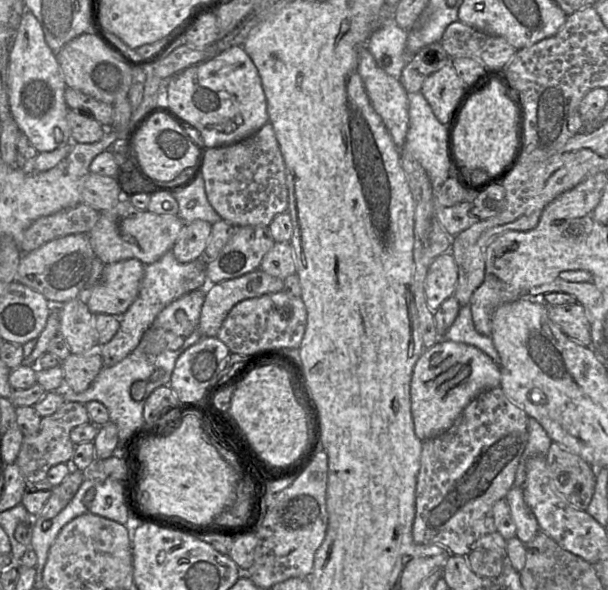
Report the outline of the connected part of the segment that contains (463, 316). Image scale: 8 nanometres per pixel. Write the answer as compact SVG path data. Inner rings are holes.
M469 305L460 307L456 320L441 339L474 346L500 366L500 356L491 337L476 331Z

